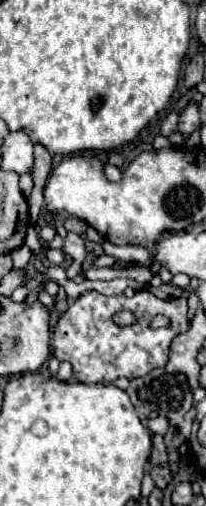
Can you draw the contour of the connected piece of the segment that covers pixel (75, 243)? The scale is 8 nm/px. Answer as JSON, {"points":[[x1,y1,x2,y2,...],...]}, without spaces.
{"points":[[69,232,67,240,65,240,65,246,63,246,63,252,73,258,73,264,67,268,67,274,69,274,69,278,75,278,75,274,81,270,81,264,85,260,83,238,79,234,75,234,75,232]]}

